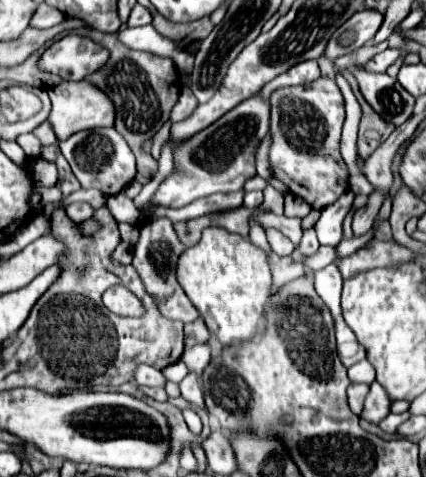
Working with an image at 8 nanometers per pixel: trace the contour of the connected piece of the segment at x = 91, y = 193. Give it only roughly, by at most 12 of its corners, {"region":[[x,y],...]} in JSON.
{"region":[[81,188],[63,200],[66,208],[77,201],[94,210],[106,206],[107,197],[98,190]]}

